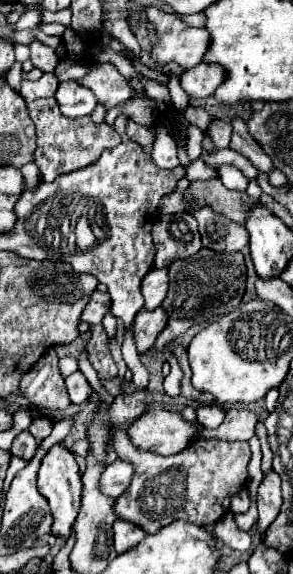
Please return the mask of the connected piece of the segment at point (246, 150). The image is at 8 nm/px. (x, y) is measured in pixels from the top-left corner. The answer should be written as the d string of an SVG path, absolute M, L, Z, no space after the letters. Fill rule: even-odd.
M231 117L231 127L233 127L233 135L231 135L231 143L229 147L237 153L241 153L243 157L247 157L253 167L257 167L259 171L263 173L269 173L273 169L273 163L271 159L261 151L259 143L249 137L249 131L247 131L247 123L241 119L241 117Z

